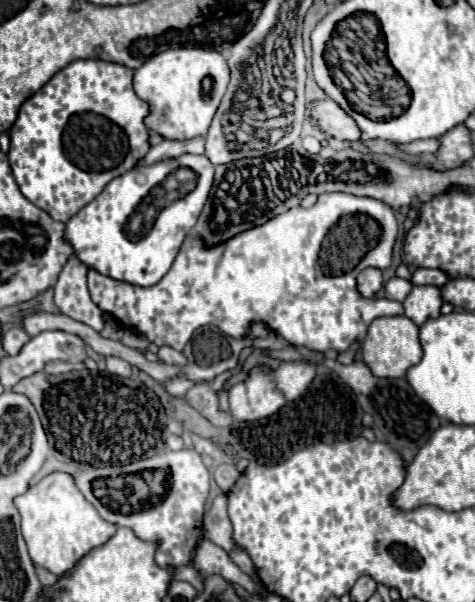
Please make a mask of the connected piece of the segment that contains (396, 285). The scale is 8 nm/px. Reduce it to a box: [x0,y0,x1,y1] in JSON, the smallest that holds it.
[385,277,413,301]

